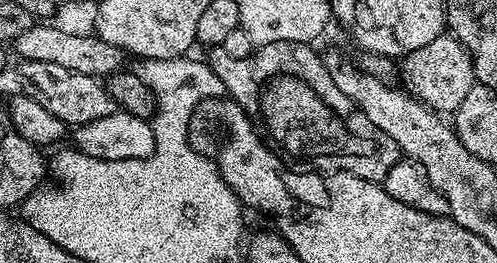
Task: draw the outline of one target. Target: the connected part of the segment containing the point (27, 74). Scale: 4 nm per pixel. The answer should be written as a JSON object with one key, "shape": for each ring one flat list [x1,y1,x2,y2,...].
{"shape":[[22,60,20,64,24,96,35,99,35,103,43,103,43,107,64,121,66,126,86,125,115,112,115,102,109,96,108,88,98,78,83,75,79,71,67,71,67,67,59,63]]}

